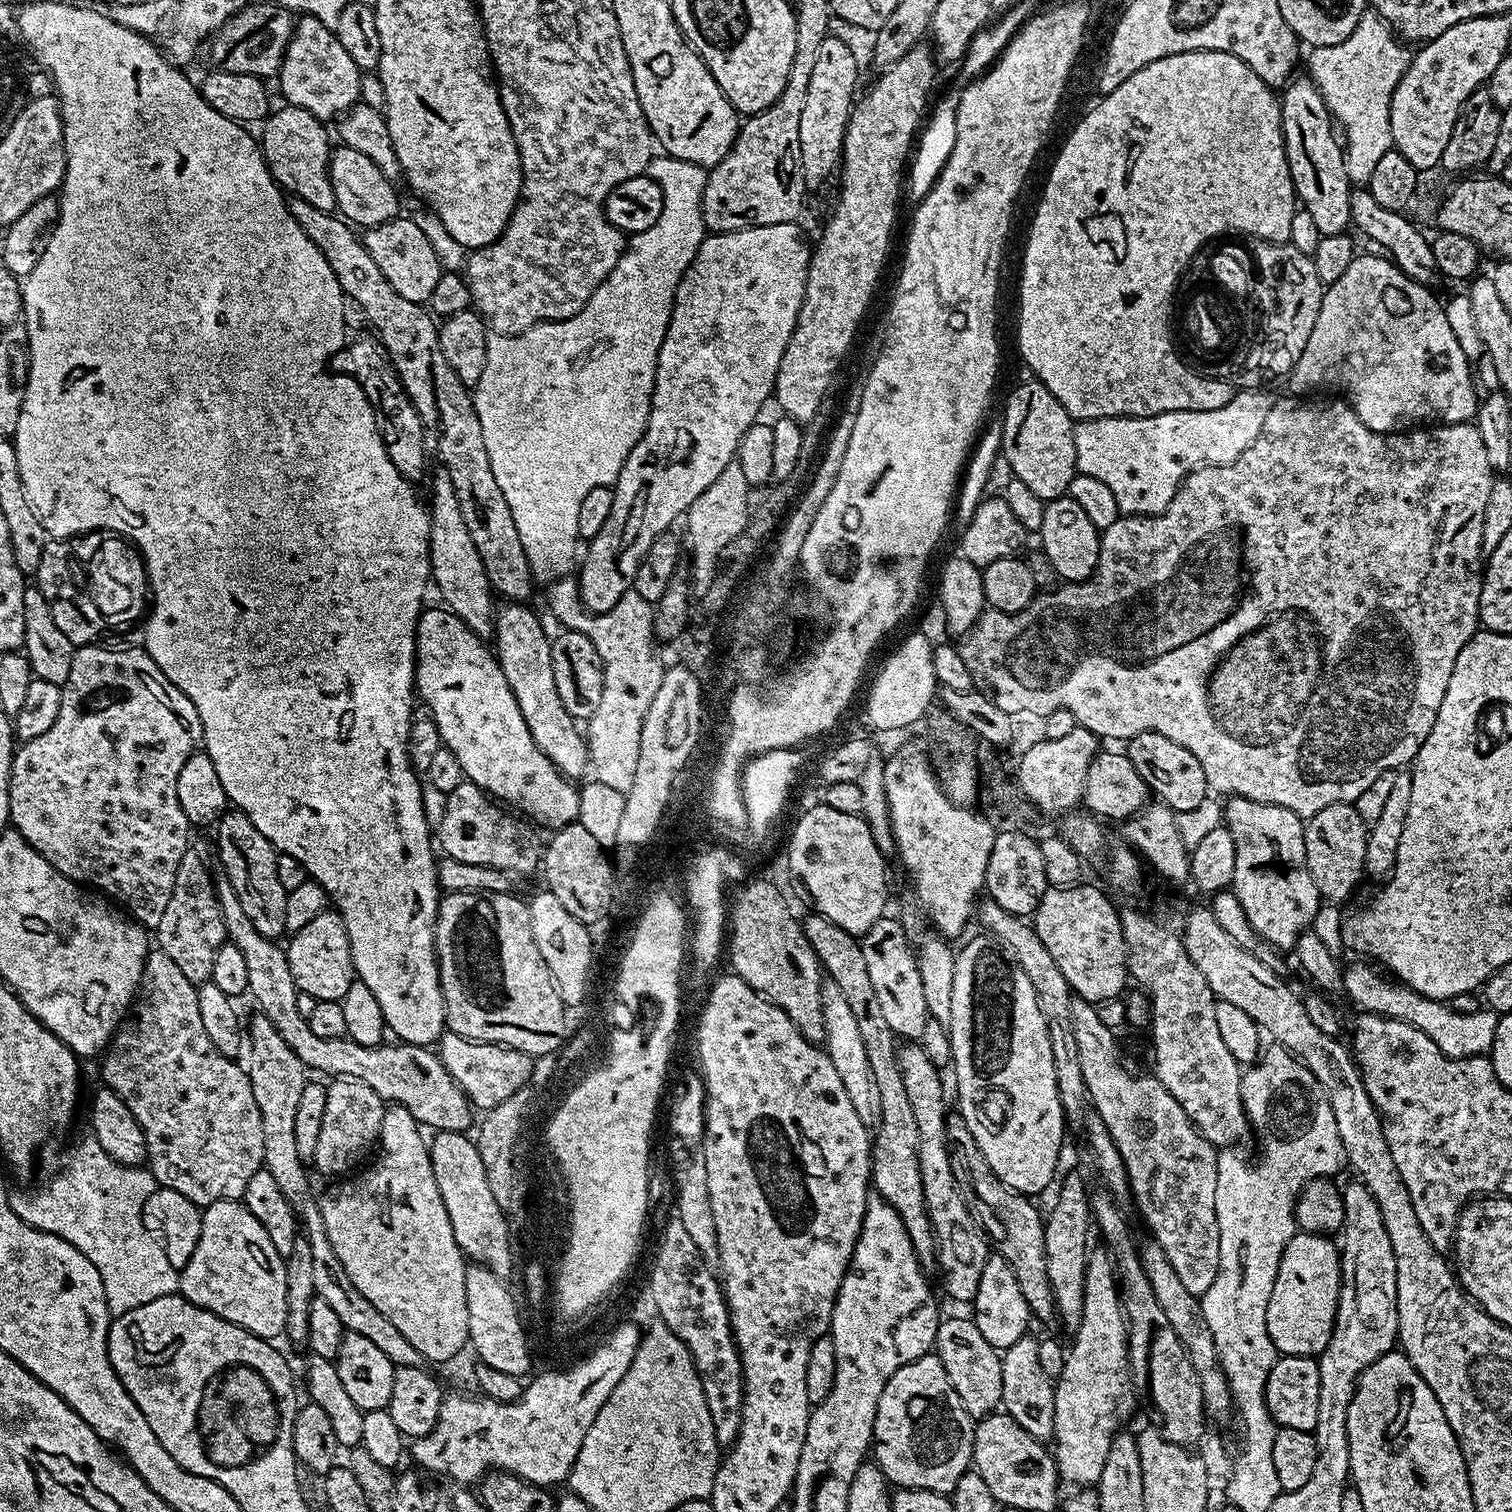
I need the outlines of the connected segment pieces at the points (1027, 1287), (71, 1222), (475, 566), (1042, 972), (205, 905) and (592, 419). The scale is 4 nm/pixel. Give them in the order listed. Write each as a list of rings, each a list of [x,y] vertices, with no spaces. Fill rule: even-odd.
[[[959,1112],[949,1113],[947,1118],[947,1142],[948,1151],[952,1153],[952,1169],[954,1170],[955,1180],[959,1187],[967,1189],[969,1182],[975,1198],[980,1202],[975,1204],[974,1212],[985,1229],[997,1255],[1006,1258],[1014,1270],[1015,1278],[1018,1280],[1018,1286],[1021,1287],[1022,1296],[1026,1300],[1028,1309],[1033,1317],[1046,1322],[1054,1320],[1056,1316],[1056,1304],[1053,1302],[1053,1291],[1050,1290],[1049,1274],[1046,1272],[1046,1248],[1045,1248],[1045,1221],[1043,1215],[1036,1210],[1033,1201],[1030,1201],[1023,1193],[1017,1193],[1012,1188],[1006,1186],[1004,1182],[991,1169],[990,1164],[986,1162],[986,1156],[979,1149],[974,1136],[970,1133],[970,1128],[966,1125],[966,1120],[962,1118]]]
[[[94,1138],[80,1140],[64,1156],[64,1169],[49,1184],[41,1186],[37,1192],[20,1192],[11,1197],[12,1209],[22,1222],[40,1232],[49,1232],[82,1250],[90,1262],[94,1262],[94,1270],[102,1278],[102,1286],[106,1294],[106,1306],[113,1317],[126,1314],[130,1310],[138,1310],[138,1306],[146,1306],[146,1302],[154,1302],[154,1298],[175,1296],[180,1291],[180,1272],[166,1258],[161,1241],[144,1224],[143,1203],[150,1194],[154,1194],[158,1185],[151,1171],[144,1166],[120,1164]]]
[[[442,466],[432,476],[432,500],[430,499],[430,515],[432,526],[428,539],[428,556],[432,560],[434,588],[440,591],[445,605],[474,634],[488,638],[494,632],[494,607],[492,596],[494,589],[488,583],[488,575],[482,566],[482,558],[478,558],[478,546],[474,546],[474,538],[470,538],[470,530],[466,530],[466,522],[462,519],[462,506],[458,506],[458,494],[454,494],[454,482],[450,482],[450,474]]]
[[[988,898],[979,905],[978,920],[985,933],[997,936],[1006,947],[1016,955],[1022,970],[1026,970],[1026,978],[1036,991],[1038,1006],[1042,1010],[1042,1018],[1050,1034],[1050,1054],[1054,1054],[1054,1078],[1058,1082],[1058,1098],[1062,1102],[1065,1121],[1083,1121],[1090,1108],[1086,1078],[1082,1078],[1082,1061],[1078,1055],[1078,1042],[1074,1035],[1074,1018],[1070,1018],[1070,1006],[1074,999],[1072,987],[1066,982],[1066,974],[1058,970],[1058,962],[1042,946],[1042,938],[1038,938],[1035,927],[1027,919],[1010,914],[998,906],[998,902]]]
[[[189,846],[178,862],[178,874],[174,878],[174,890],[170,890],[170,902],[162,913],[162,922],[154,930],[154,940],[159,951],[174,958],[182,974],[194,985],[209,983],[214,974],[214,956],[228,940],[222,906],[216,893],[216,876],[208,869],[208,860],[196,849]]]
[[[656,154],[646,175],[662,186],[664,205],[658,222],[650,230],[631,237],[620,261],[584,303],[581,312],[565,320],[535,324],[516,336],[489,335],[486,370],[482,370],[482,378],[474,386],[486,454],[490,454],[494,478],[498,478],[502,494],[506,494],[514,526],[518,526],[518,538],[522,538],[522,550],[526,550],[537,581],[551,582],[573,575],[578,564],[576,547],[582,544],[578,530],[582,498],[595,488],[615,485],[630,450],[634,450],[646,430],[652,412],[658,350],[672,317],[676,288],[706,235],[700,203],[708,172],[697,164]]]

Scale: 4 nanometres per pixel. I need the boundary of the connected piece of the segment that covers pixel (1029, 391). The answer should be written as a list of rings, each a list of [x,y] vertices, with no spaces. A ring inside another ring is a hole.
[[[1028,378],[1008,396],[1008,405],[1002,414],[1004,433],[1001,436],[1002,460],[1008,463],[1011,475],[1026,482],[1034,494],[1044,501],[1056,500],[1067,493],[1070,482],[1078,475],[1074,430],[1076,424],[1064,409],[1062,402],[1050,394],[1046,385],[1038,379]]]

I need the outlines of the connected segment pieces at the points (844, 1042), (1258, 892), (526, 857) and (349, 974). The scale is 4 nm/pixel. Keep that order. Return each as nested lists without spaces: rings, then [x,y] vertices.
[[[825,983],[822,990],[823,1014],[824,1014],[824,1039],[828,1057],[834,1062],[834,1068],[838,1070],[838,1076],[842,1078],[842,1084],[846,1086],[846,1094],[850,1094],[850,1102],[854,1102],[854,1110],[858,1110],[858,1116],[862,1122],[869,1126],[880,1123],[880,1103],[878,1102],[878,1086],[874,1082],[874,1074],[870,1068],[870,1058],[866,1056],[866,1042],[862,1042],[862,1033],[858,1030],[858,1018],[854,1018],[854,1010],[850,1010],[850,1002],[846,1002],[846,994],[842,992],[842,986],[836,983]]]
[[[1233,796],[1223,805],[1223,823],[1230,834],[1234,834],[1236,857],[1231,891],[1235,892],[1238,902],[1242,902],[1242,910],[1246,910],[1250,926],[1254,926],[1256,933],[1273,948],[1295,949],[1298,938],[1313,927],[1312,919],[1319,914],[1322,905],[1320,892],[1314,886],[1314,878],[1310,878],[1310,870],[1306,866],[1305,821],[1282,806]]]
[[[465,782],[447,793],[445,816],[438,827],[438,844],[444,847],[442,852],[445,857],[457,859],[458,862],[494,867],[509,874],[517,872],[524,876],[535,868],[537,871],[542,864],[542,840],[540,844],[535,830],[527,819],[497,802],[478,785]]]
[[[335,910],[318,914],[312,922],[298,930],[286,944],[290,974],[297,989],[312,994],[317,1000],[342,1001],[354,981],[352,966],[352,947],[344,918]]]

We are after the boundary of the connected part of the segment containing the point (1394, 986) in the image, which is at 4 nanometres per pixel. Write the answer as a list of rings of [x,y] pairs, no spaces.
[[[1356,964],[1353,968],[1343,969],[1343,995],[1348,995],[1360,1012],[1372,1012],[1376,1016],[1385,1016],[1391,1020],[1410,1022],[1410,1026],[1418,1026],[1450,1058],[1466,1058],[1487,1053],[1494,1042],[1497,1013],[1491,1010],[1479,1010],[1474,1013],[1460,1013],[1458,1009],[1439,1000],[1432,1000],[1413,992],[1411,988],[1395,982],[1393,979],[1379,976],[1372,968],[1364,964]]]

